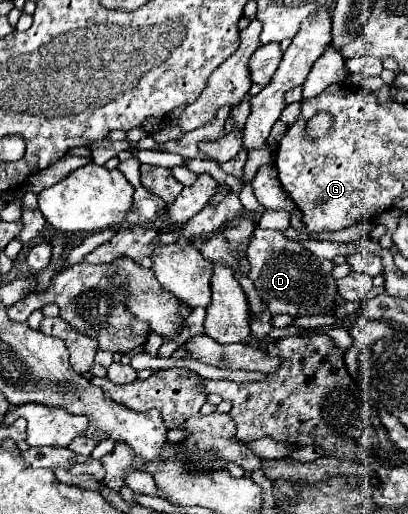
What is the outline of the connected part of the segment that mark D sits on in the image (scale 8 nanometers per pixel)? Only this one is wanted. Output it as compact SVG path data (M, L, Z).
M256 227L250 245L246 249L250 261L250 273L262 303L268 305L272 317L288 313L292 317L304 315L330 315L336 305L336 279L332 277L334 261L322 259L306 251L302 245L286 239L280 231Z

